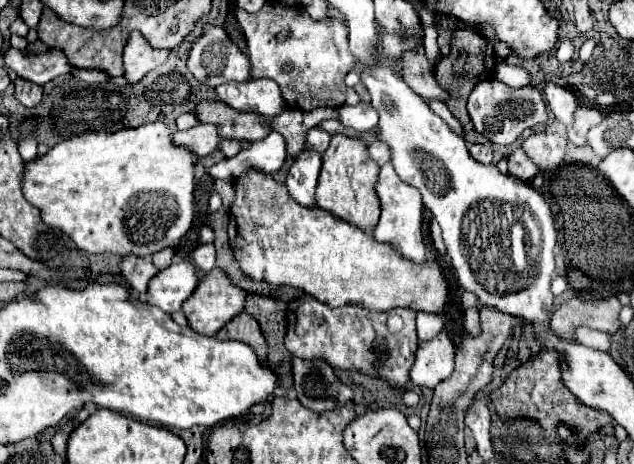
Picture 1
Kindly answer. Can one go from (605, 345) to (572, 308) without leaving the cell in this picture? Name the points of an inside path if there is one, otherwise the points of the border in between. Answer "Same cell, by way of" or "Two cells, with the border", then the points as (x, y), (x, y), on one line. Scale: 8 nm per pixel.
Two cells, with the border (576, 342), (575, 333), (577, 327), (583, 326), (591, 329), (596, 329), (597, 331), (604, 331), (613, 334)

